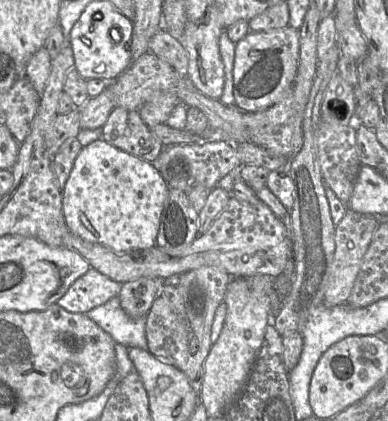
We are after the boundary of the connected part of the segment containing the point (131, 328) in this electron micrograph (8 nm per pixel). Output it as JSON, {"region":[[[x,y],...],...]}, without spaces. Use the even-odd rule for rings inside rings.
{"region":[[[119,296],[93,308],[85,315],[107,332],[115,343],[126,347],[148,349],[146,316],[136,319],[129,317],[122,309]]]}

